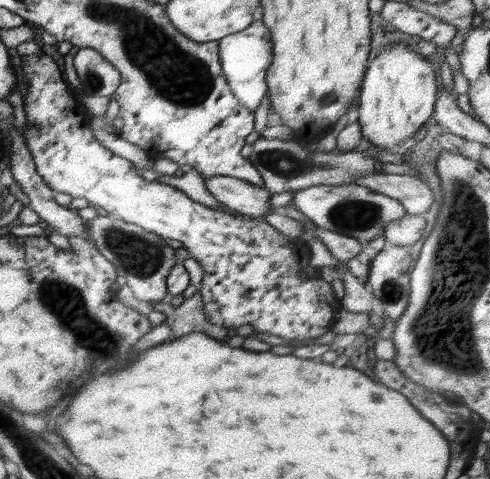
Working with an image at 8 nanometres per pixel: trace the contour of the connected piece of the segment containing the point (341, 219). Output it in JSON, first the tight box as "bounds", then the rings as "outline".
{"bounds":[292,182,407,242],"outline":[[[354,182],[340,185],[316,185],[298,190],[293,196],[292,205],[308,216],[318,227],[324,227],[326,230],[356,240],[366,240],[366,242],[374,240],[376,236],[382,236],[390,222],[400,220],[407,214],[404,205],[396,198],[376,193]]]}

